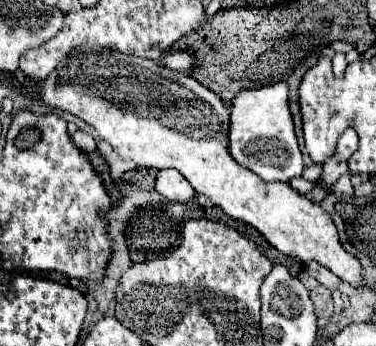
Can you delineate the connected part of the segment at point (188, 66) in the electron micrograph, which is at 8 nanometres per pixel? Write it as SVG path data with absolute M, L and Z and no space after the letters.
M176 52L176 54L168 54L162 60L162 64L168 66L168 68L172 68L172 70L190 74L194 70L194 66L196 66L196 56L194 54L188 54L188 52Z

